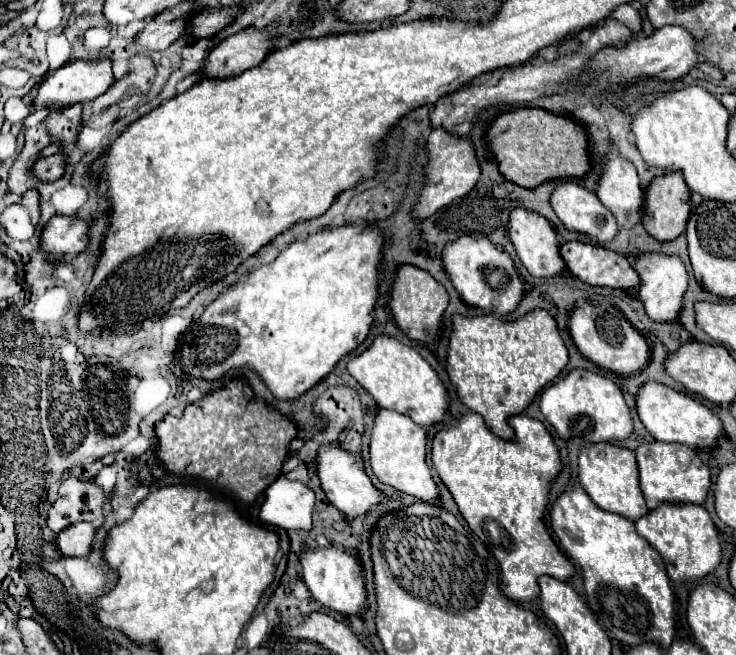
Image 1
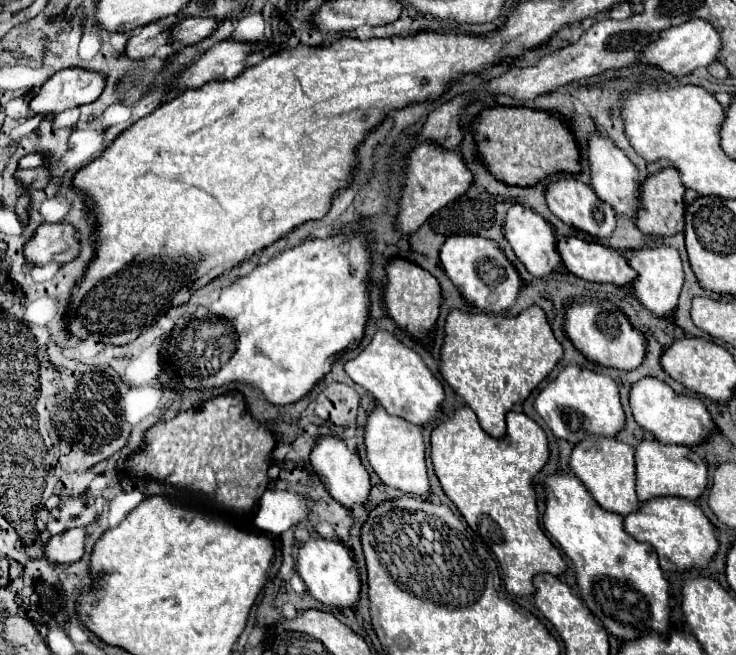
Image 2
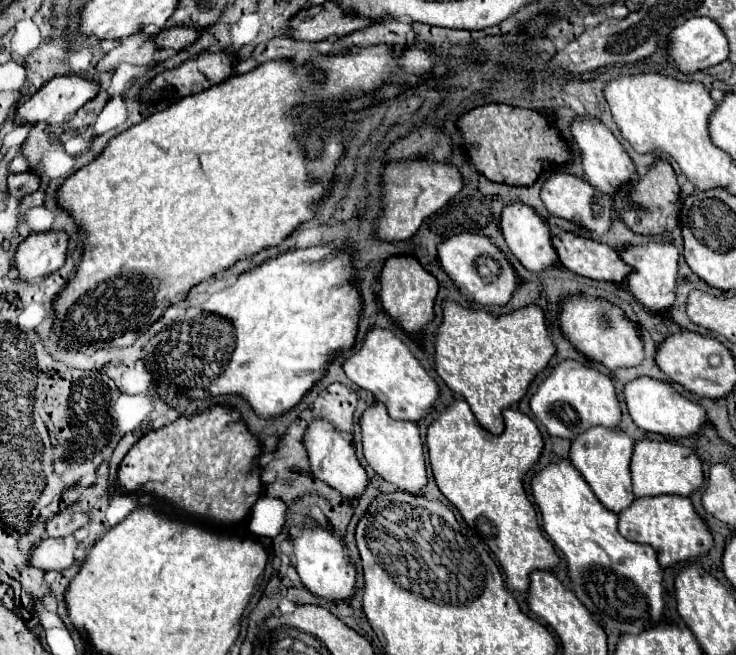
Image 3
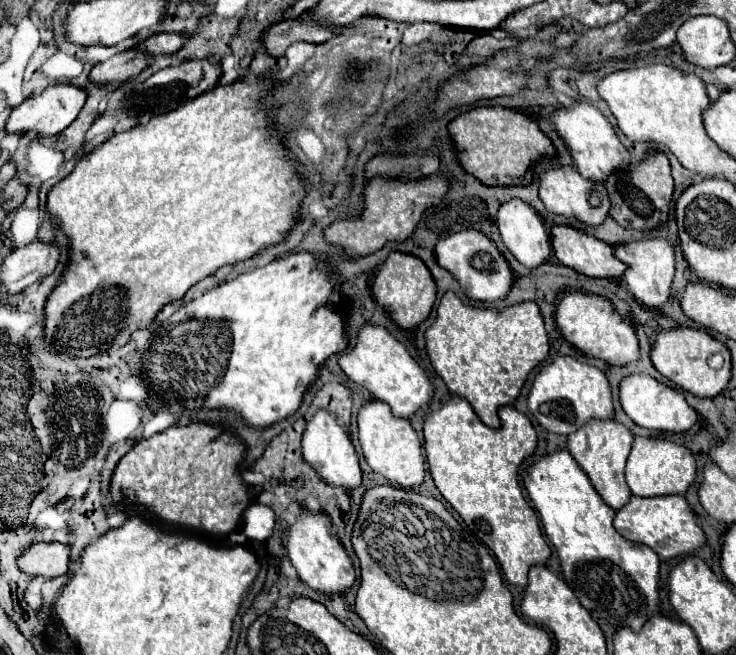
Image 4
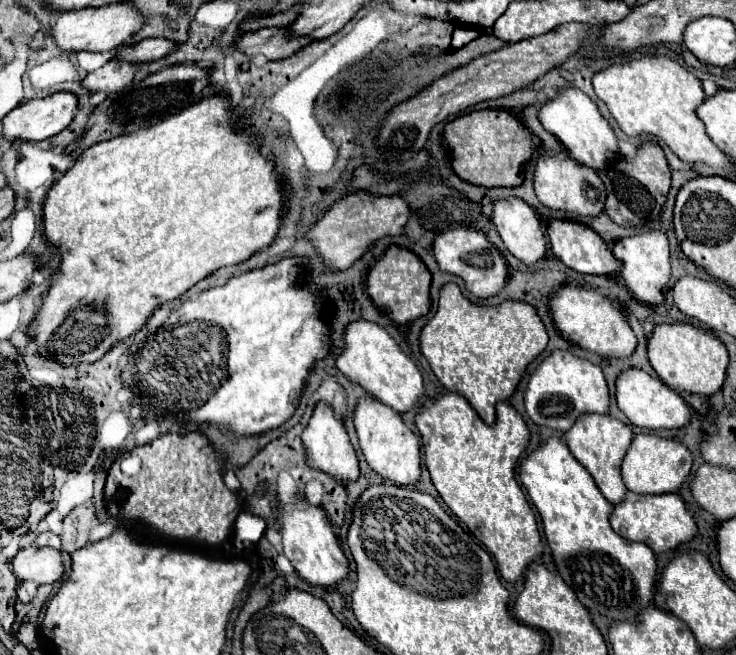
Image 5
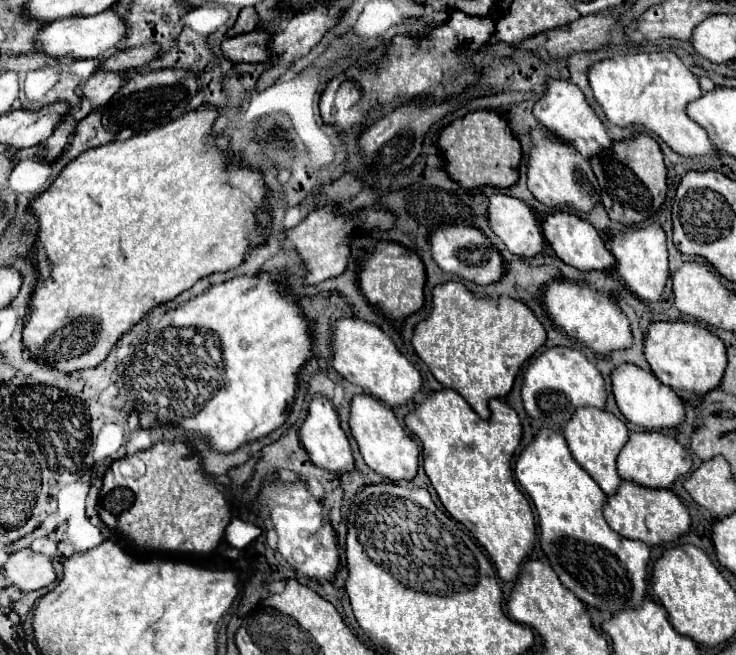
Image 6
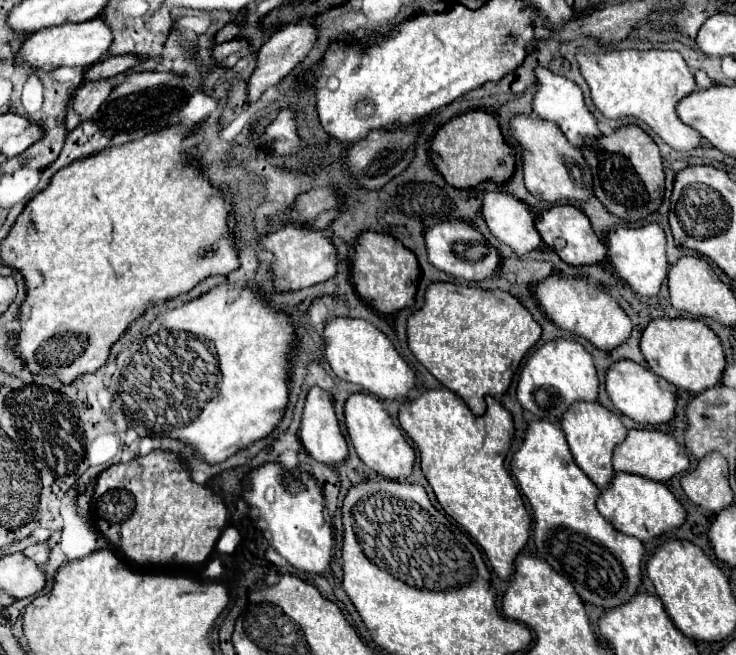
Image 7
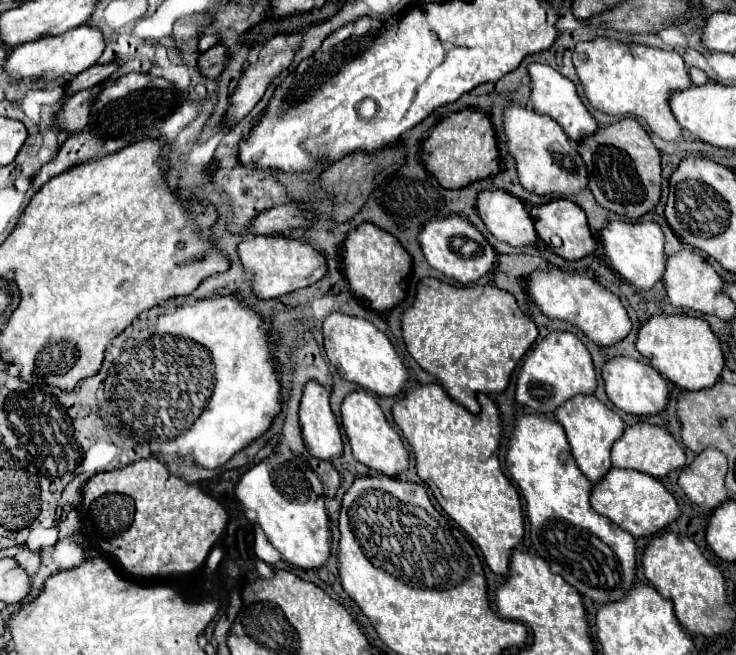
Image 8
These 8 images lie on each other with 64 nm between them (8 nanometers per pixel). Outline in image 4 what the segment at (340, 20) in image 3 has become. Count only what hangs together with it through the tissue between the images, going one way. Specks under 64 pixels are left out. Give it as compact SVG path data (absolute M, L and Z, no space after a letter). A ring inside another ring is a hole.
M304 12L302 16L294 18L294 20L282 20L272 24L270 28L266 28L262 32L262 44L264 50L268 52L268 56L272 58L282 58L288 50L288 46L296 44L296 42L312 42L312 44L320 44L326 42L334 36L336 32L328 32L328 28L320 28L320 24L316 24L316 20L312 20L312 16L308 16L308 12Z

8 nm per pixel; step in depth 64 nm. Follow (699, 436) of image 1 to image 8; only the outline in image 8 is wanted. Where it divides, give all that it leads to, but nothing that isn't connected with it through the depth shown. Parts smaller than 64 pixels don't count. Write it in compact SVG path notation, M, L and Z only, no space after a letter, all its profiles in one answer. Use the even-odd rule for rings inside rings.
M626 356L612 358L602 366L602 380L604 380L610 402L624 412L630 412L636 416L658 414L668 404L668 392L670 392L668 380L658 370L654 370L648 362L640 362Z

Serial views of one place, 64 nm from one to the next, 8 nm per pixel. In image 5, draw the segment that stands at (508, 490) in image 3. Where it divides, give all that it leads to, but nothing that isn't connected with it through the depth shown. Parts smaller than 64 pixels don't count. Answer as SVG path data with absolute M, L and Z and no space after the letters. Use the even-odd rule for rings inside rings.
M446 392L414 416L414 426L422 436L432 484L444 504L490 550L500 576L506 582L516 582L532 558L542 554L536 516L514 478L514 464L530 438L526 422L508 402L498 402L496 422L488 426L466 398Z

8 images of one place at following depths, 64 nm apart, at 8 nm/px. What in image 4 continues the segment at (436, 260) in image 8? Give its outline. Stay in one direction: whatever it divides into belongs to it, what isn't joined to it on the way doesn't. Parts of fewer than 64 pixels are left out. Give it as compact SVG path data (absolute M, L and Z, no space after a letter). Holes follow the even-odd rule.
M462 230L462 232L454 232L448 234L444 238L438 240L436 248L436 260L442 268L446 268L452 276L456 276L460 280L460 286L464 288L468 298L474 300L482 300L482 302L494 302L494 300L502 300L514 278L512 278L512 270L506 262L506 258L500 254L500 250L480 232L474 230Z

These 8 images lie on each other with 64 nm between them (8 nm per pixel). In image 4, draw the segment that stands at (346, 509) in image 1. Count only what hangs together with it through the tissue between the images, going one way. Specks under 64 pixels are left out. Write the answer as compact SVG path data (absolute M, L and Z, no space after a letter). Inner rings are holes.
M320 408L312 420L308 422L306 430L304 430L304 438L302 438L302 452L304 452L304 460L320 474L320 478L328 484L334 484L334 486L342 486L346 488L348 492L356 486L360 486L362 482L362 470L360 470L360 464L358 464L358 456L356 456L356 450L346 434L346 430L342 426L338 426L336 418Z

